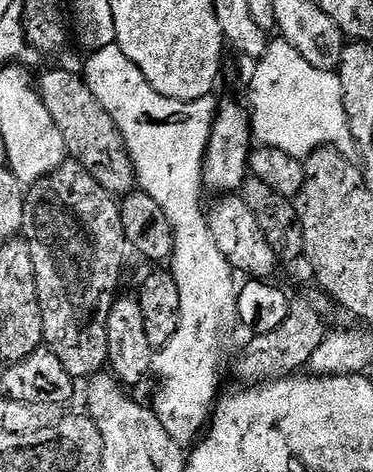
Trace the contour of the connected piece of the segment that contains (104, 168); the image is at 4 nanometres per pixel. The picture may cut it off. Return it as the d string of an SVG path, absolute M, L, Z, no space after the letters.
M51 70L37 82L39 95L49 108L49 114L61 128L61 136L65 136L68 155L74 161L80 162L109 193L116 196L126 196L136 189L135 165L127 151L125 140L113 124L113 116L101 108L101 100L93 96L86 81L78 73L70 74L67 70Z

